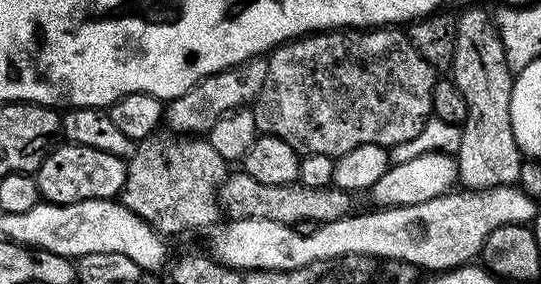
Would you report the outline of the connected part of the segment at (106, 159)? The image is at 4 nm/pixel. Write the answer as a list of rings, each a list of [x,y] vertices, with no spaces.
[[[66,142],[55,145],[36,172],[38,197],[52,204],[76,204],[80,200],[97,198],[117,199],[124,188],[127,159],[112,156],[112,152],[100,152],[100,148],[84,148],[80,144]]]

